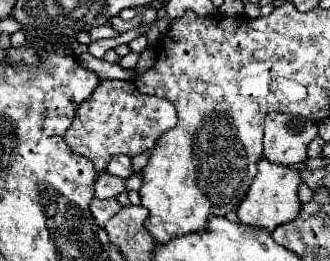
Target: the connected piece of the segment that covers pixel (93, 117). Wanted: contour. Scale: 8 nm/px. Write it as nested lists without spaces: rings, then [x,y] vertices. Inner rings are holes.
[[[103,80],[97,90],[77,110],[73,126],[65,134],[65,142],[73,152],[89,158],[95,164],[97,174],[105,172],[111,156],[125,154],[129,158],[143,154],[155,146],[159,136],[177,124],[175,106],[169,106],[165,98],[141,94],[133,82],[127,80]]]

